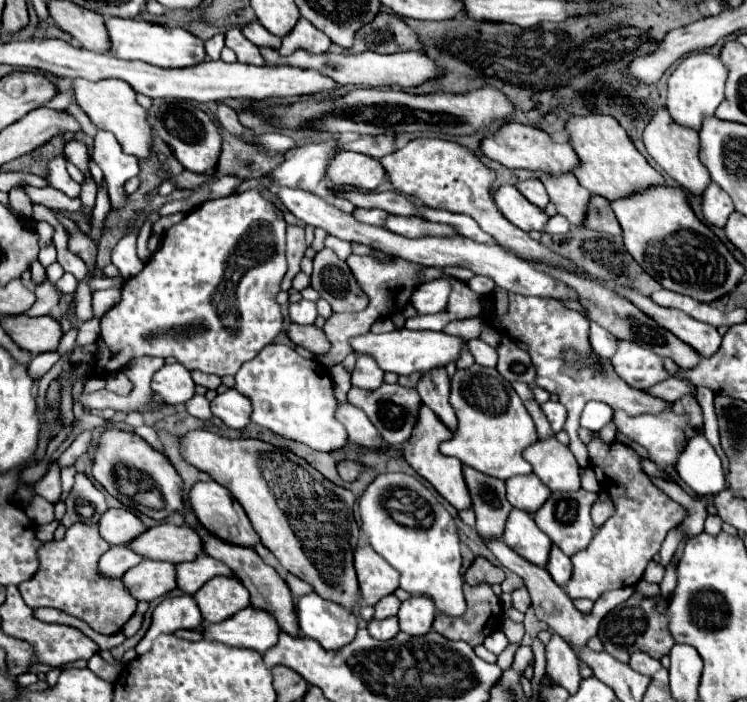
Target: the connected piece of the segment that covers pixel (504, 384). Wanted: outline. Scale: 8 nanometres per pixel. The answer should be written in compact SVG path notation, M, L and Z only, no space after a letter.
M473 363L469 369L457 369L451 377L451 405L457 413L457 429L453 431L453 437L449 441L443 441L439 445L443 455L457 457L461 463L471 465L473 469L479 469L481 473L489 473L491 477L501 477L503 481L515 475L529 475L531 465L521 457L521 451L537 441L535 425L531 421L531 415L527 413L523 401L511 387L507 379L501 377L501 373L493 367L481 367Z

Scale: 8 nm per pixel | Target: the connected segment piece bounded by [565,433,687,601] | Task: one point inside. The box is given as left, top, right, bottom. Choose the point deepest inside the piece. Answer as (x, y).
(618, 555)

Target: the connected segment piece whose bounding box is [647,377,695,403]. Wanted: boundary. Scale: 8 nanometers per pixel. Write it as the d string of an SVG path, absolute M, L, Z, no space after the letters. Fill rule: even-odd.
M667 379L667 381L663 381L663 383L659 383L659 385L655 385L655 387L651 387L651 389L647 389L651 395L655 395L655 397L663 397L663 399L669 399L671 403L673 401L677 401L677 399L681 399L681 397L685 397L685 395L691 395L691 397L695 397L695 389L691 389L685 381L681 381L681 379Z

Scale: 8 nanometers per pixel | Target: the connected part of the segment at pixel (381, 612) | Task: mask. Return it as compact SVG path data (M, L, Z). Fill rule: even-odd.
M395 595L383 597L383 599L375 605L375 619L387 619L387 617L397 615L399 605L401 605L401 601L399 601Z

